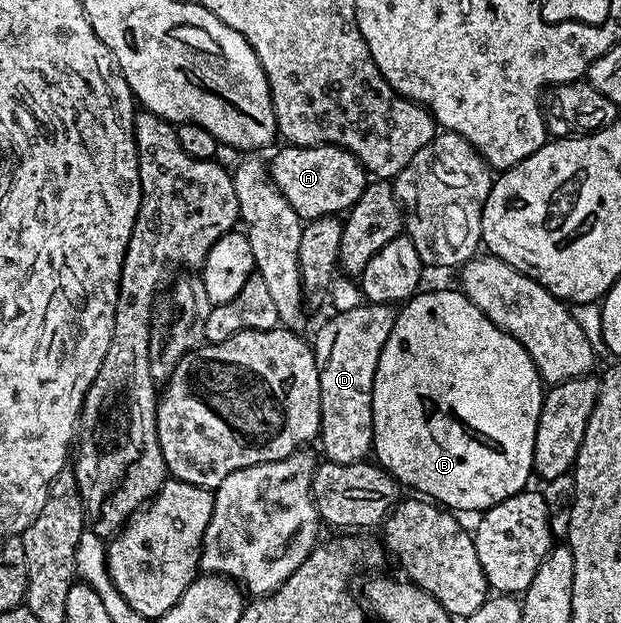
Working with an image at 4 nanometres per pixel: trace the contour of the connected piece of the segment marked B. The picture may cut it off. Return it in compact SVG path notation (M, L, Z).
M420 290L411 296L398 308L395 316L395 324L389 333L389 337L385 341L385 349L381 349L381 357L377 361L377 373L373 381L373 455L377 460L378 466L382 467L396 483L404 488L412 487L412 492L418 493L420 496L426 497L428 500L434 501L438 506L452 512L459 511L475 511L474 513L482 513L490 509L493 505L497 505L501 501L505 501L509 497L513 497L517 492L524 490L528 486L527 478L533 475L533 441L537 437L537 421L541 417L541 405L545 394L545 384L540 379L537 369L533 365L533 361L529 357L529 353L513 338L509 333L505 333L497 325L493 325L493 321L489 321L489 317L485 317L485 313L481 313L481 309L477 309L477 305L473 305L469 301L469 297L464 295L462 290L455 291L426 291Z

